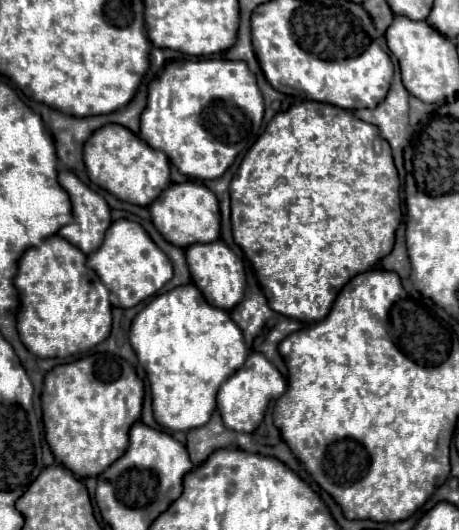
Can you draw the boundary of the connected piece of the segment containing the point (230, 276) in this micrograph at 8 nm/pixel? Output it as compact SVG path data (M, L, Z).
M222 239L212 241L212 243L194 243L194 245L186 247L186 261L188 261L194 285L198 285L198 289L202 289L202 293L204 293L206 301L210 301L210 305L230 311L230 309L234 309L234 305L238 305L238 301L242 301L244 287L246 287L244 263L232 249L228 249L228 245Z

